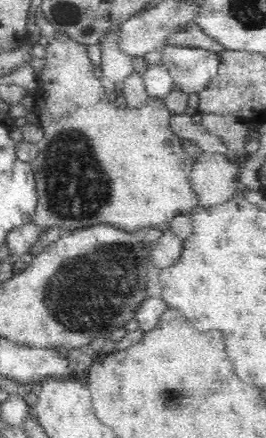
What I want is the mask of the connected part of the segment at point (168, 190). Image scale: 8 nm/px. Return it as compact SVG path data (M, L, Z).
M57 31L54 38L49 40L50 46L47 48L46 66L37 75L37 87L34 93L34 112L40 119L38 126L43 129L43 139L37 142L37 157L31 160L31 167L36 175L36 186L42 190L40 195L40 207L34 212L32 221L36 221L40 228L45 231L48 227L62 225L65 230L80 229L98 224L109 224L118 230L125 232L139 232L148 230L149 228L158 228L158 230L165 231L169 228L170 222L182 214L188 216L191 210L200 205L198 193L192 188L190 184L190 176L193 169L193 159L181 147L182 140L168 127L168 118L171 115L169 110L163 105L164 99L149 98L146 106L136 108L136 110L128 107L120 109L112 97L109 97L106 92L101 79L94 76L95 66L89 58L88 46L70 38L70 35Z

